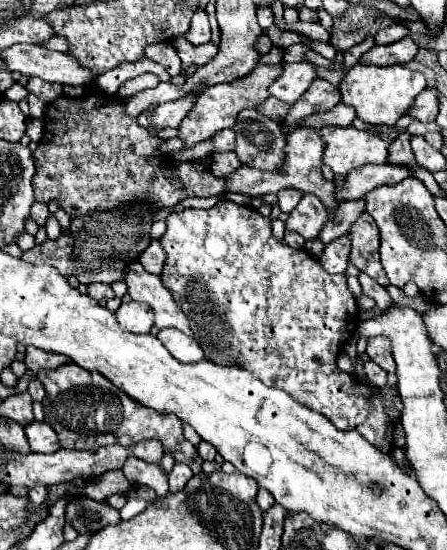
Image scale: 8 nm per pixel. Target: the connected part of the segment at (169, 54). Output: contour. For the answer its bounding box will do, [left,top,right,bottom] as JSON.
[145,42,181,78]

